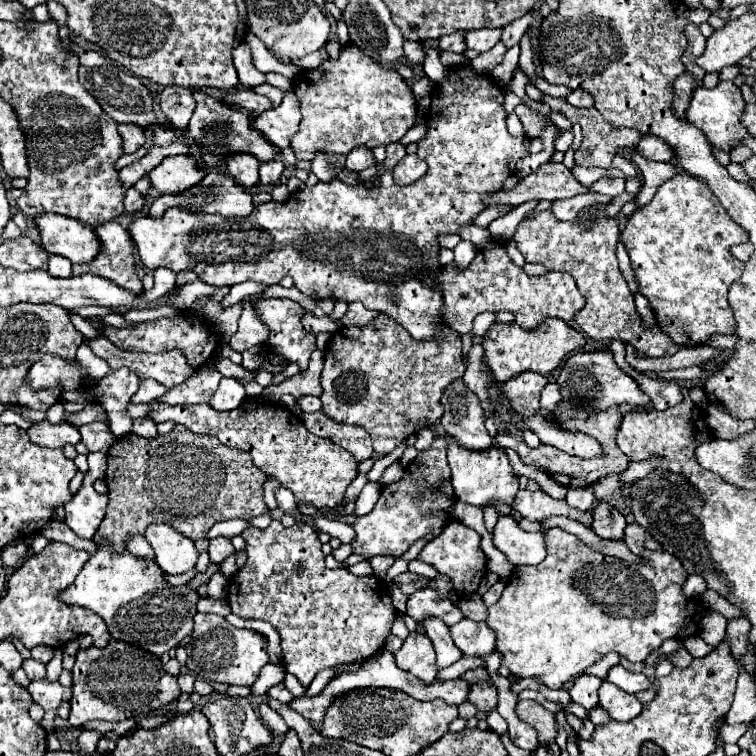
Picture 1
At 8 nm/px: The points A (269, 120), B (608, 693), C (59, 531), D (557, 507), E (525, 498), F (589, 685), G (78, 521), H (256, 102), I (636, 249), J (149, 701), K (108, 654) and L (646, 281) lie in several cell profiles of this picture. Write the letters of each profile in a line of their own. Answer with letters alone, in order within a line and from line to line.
A
B
C
D E
F
G
H
I L
J K

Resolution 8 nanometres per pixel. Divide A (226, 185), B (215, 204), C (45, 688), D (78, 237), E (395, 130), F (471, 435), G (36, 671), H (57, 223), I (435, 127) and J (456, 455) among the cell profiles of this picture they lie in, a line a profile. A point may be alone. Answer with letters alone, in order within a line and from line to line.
A B
C
D H
E
F
G
I
J

